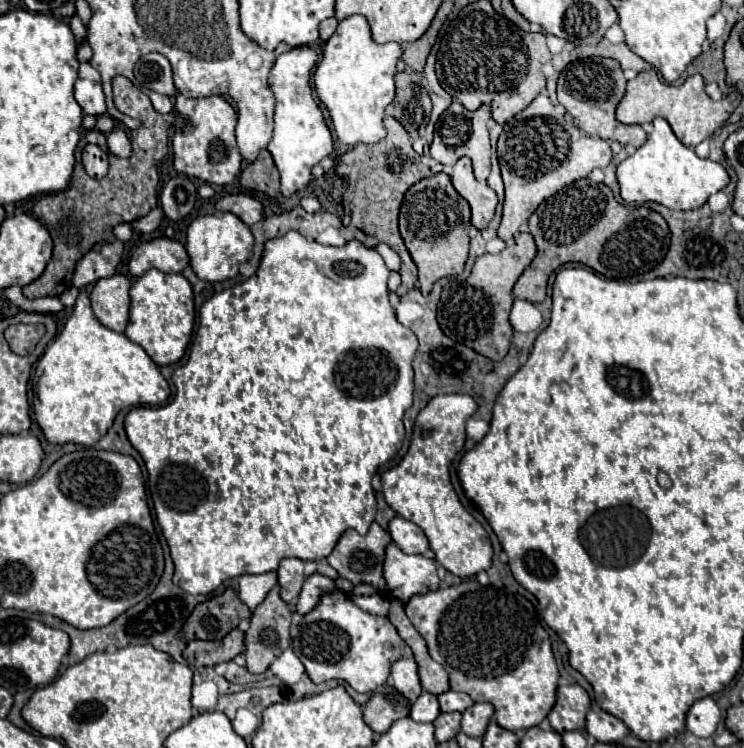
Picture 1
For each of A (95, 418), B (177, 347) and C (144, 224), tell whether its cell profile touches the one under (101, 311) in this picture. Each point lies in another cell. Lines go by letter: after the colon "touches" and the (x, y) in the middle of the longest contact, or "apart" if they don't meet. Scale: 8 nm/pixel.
A: touches (97, 318)
B: touches (129, 306)
C: apart

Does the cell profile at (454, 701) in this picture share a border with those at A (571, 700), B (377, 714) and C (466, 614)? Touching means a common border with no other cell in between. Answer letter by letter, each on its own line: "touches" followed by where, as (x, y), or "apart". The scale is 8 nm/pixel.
A: apart
B: apart
C: touches (464, 692)

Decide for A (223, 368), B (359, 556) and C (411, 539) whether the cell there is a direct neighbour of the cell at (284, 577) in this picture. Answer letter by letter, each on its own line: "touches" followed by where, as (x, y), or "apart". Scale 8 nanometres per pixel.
A: touches (289, 557)
B: apart
C: apart

